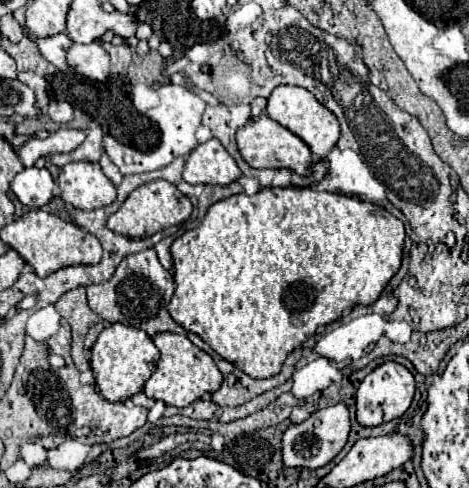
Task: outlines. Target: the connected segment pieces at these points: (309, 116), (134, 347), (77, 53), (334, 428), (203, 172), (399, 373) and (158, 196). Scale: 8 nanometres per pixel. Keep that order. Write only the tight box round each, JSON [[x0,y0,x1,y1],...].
[[265,86,339,160],[91,322,159,402],[67,42,109,80],[283,402,351,468],[183,138,241,186],[357,362,415,426],[107,180,191,236]]

